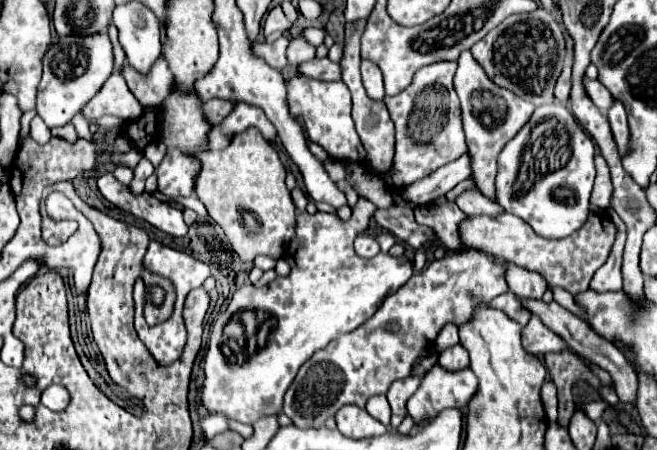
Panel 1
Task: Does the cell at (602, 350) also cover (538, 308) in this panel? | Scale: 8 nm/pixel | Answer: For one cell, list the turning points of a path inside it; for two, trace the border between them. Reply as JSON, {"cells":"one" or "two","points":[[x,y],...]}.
{"cells":"one","points":[[581,349]]}

